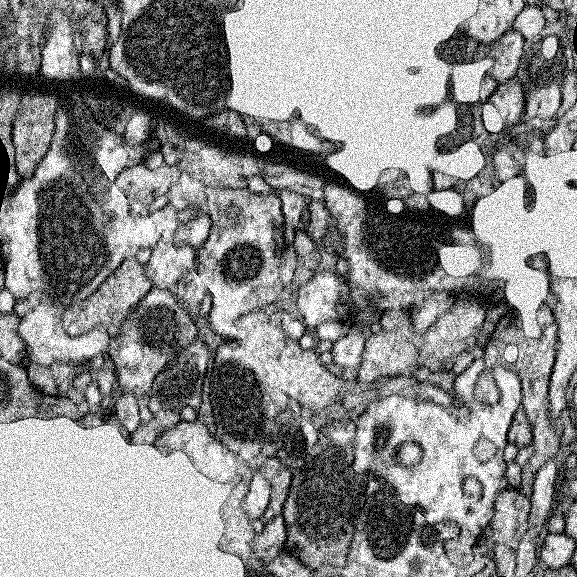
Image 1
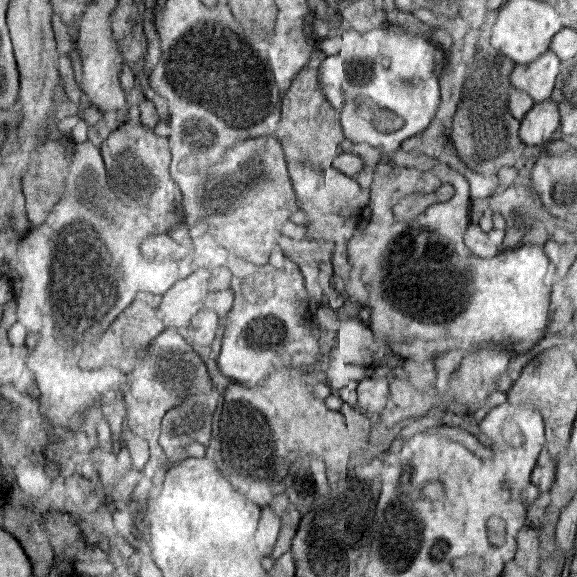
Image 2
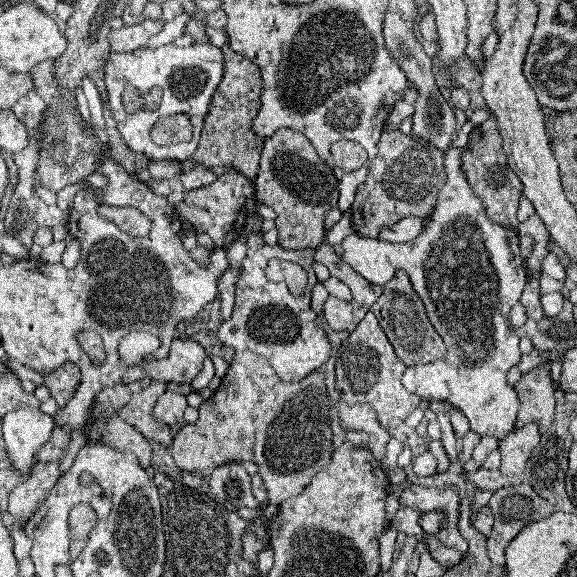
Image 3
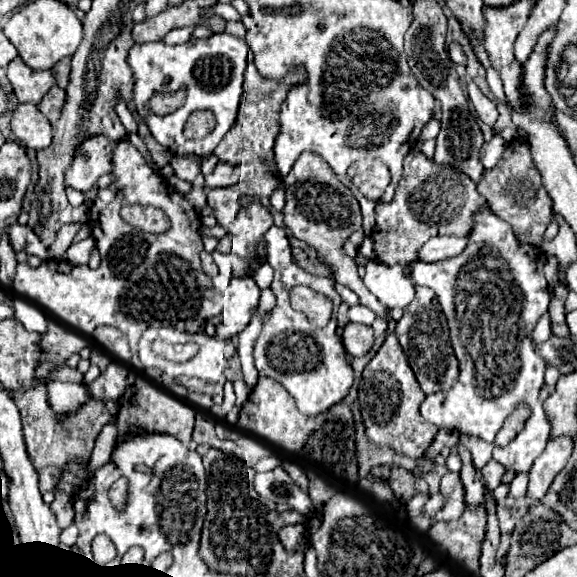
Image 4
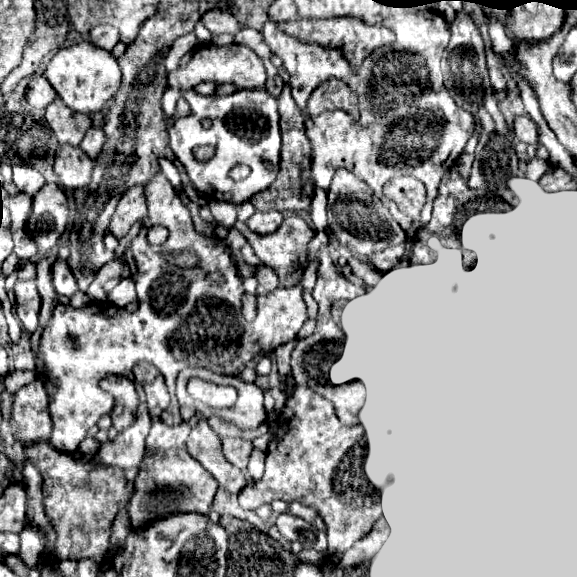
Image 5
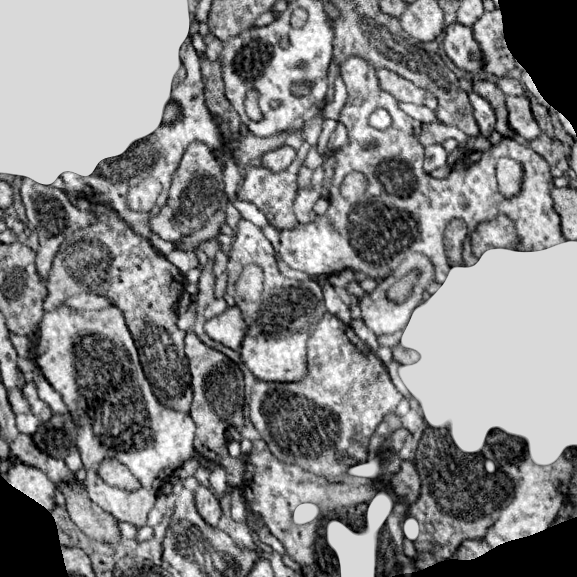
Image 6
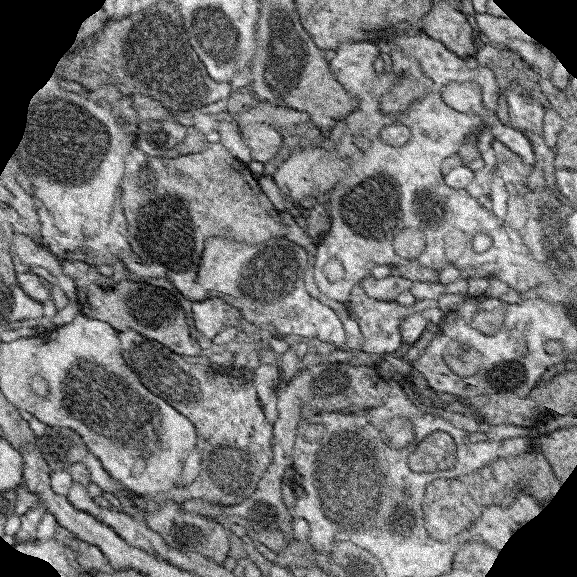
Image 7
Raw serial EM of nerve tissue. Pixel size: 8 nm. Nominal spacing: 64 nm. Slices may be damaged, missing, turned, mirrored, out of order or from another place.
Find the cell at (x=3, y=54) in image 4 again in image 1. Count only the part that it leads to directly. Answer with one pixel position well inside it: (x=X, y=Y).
(x=530, y=21)

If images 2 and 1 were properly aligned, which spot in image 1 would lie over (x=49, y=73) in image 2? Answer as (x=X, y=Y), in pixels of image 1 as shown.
(x=8, y=59)

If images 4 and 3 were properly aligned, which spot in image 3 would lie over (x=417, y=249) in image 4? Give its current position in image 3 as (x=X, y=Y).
(x=391, y=228)

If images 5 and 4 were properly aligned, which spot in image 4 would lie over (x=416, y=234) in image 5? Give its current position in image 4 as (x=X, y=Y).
(x=376, y=219)

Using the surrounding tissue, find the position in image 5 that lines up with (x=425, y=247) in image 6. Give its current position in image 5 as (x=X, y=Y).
(x=177, y=369)

